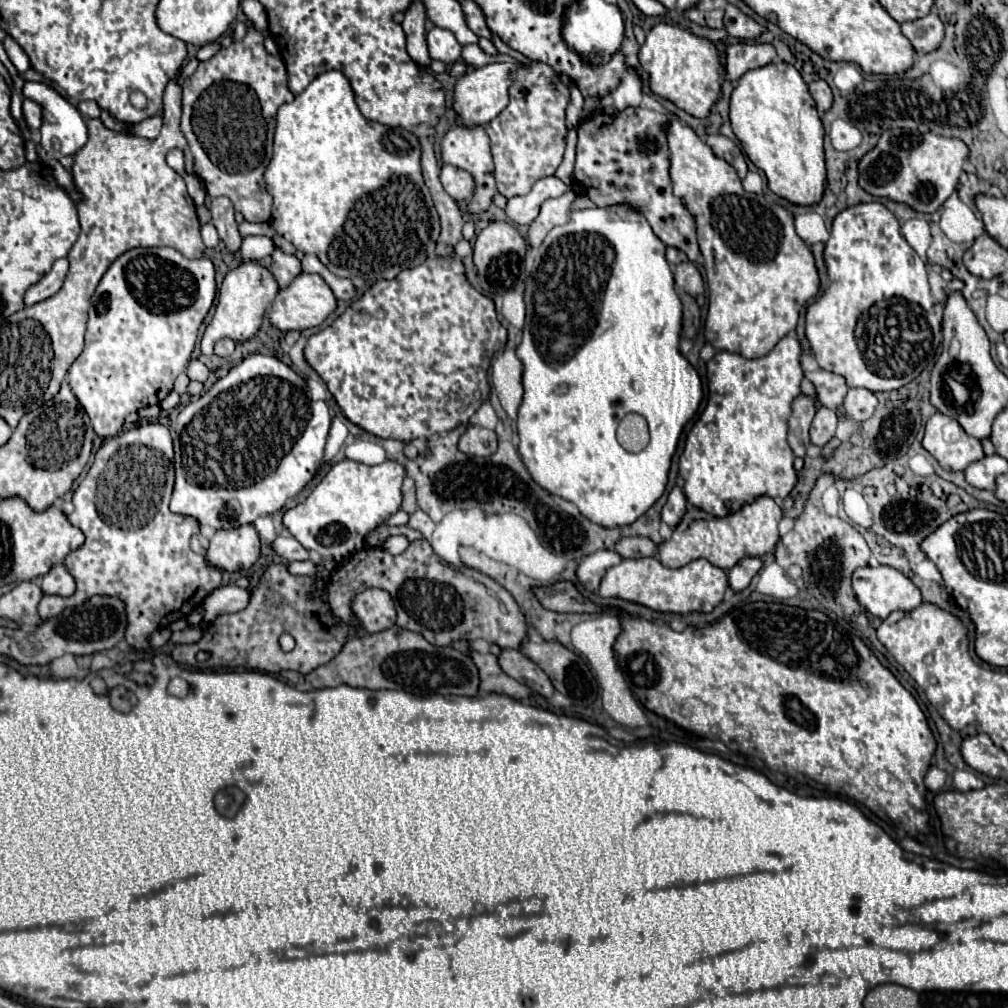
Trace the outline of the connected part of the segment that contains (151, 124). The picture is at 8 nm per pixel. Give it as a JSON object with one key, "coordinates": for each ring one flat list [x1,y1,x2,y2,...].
{"coordinates":[[152,117,152,119,142,121,140,125,134,125,130,129,132,129,132,135,142,137,142,139,148,139,148,141,154,141,158,137,158,133,160,133,160,127,162,127,160,117]]}

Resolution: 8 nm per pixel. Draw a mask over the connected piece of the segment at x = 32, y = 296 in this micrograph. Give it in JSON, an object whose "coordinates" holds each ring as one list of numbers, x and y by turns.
{"coordinates":[[58,259,54,265,52,265,52,271,46,273,42,277,40,283,36,283,32,289,28,289,28,293,24,295,24,303,26,305,34,305,34,303,40,303,52,295,56,295,62,285,64,285,64,279,68,275,68,259]]}

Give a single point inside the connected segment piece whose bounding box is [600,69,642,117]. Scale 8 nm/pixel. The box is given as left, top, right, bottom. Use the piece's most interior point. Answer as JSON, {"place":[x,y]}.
{"place":[629,92]}

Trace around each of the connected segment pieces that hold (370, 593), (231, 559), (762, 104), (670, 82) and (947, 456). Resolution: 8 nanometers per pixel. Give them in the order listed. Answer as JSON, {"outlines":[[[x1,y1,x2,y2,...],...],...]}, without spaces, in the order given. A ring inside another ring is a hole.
{"outlines":[[[366,589,364,593,356,595,352,601,352,609,362,621,362,629,354,631,356,635,378,633,396,623,394,599,384,589]],[[242,525,240,529,216,531,210,539,206,561,210,567,234,573,238,569,250,569,260,557,260,541,254,525]],[[778,61,744,73,732,93,730,121,738,141,742,143,742,149,746,151,750,161,764,171,768,187,778,197,804,207,818,205,822,201,824,189,828,187,826,159,824,159,824,129,820,115,816,111,816,103,808,91,808,85,802,81,800,73,792,65]],[[658,23,646,35,638,59,650,77,652,93,670,99,676,107,694,117,706,117,710,113,722,85,718,51,710,41,696,37,678,25]],[[938,411,926,423,922,447,946,471,964,471,972,461,984,457,980,441,968,435,956,419]]]}

